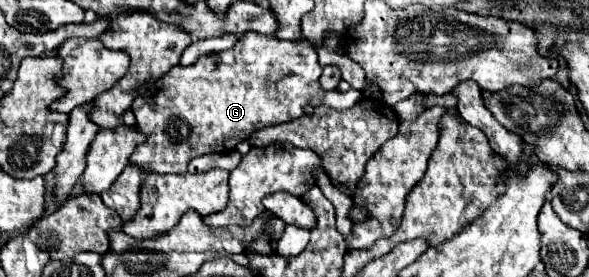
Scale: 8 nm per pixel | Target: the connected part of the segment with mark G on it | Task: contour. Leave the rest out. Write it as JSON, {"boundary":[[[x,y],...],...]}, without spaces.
{"boundary":[[[248,32],[234,48],[224,52],[214,52],[202,56],[192,66],[176,66],[166,76],[156,80],[156,84],[140,94],[134,102],[134,114],[138,122],[138,130],[148,134],[148,140],[136,146],[132,154],[132,164],[158,172],[158,174],[184,174],[186,166],[192,158],[212,152],[230,152],[238,142],[248,140],[256,130],[282,124],[288,120],[296,120],[304,114],[306,106],[332,106],[332,108],[352,108],[362,98],[360,90],[324,90],[318,82],[322,74],[322,66],[318,64],[316,50],[308,40],[280,40],[276,36],[264,36],[258,32]]]}

